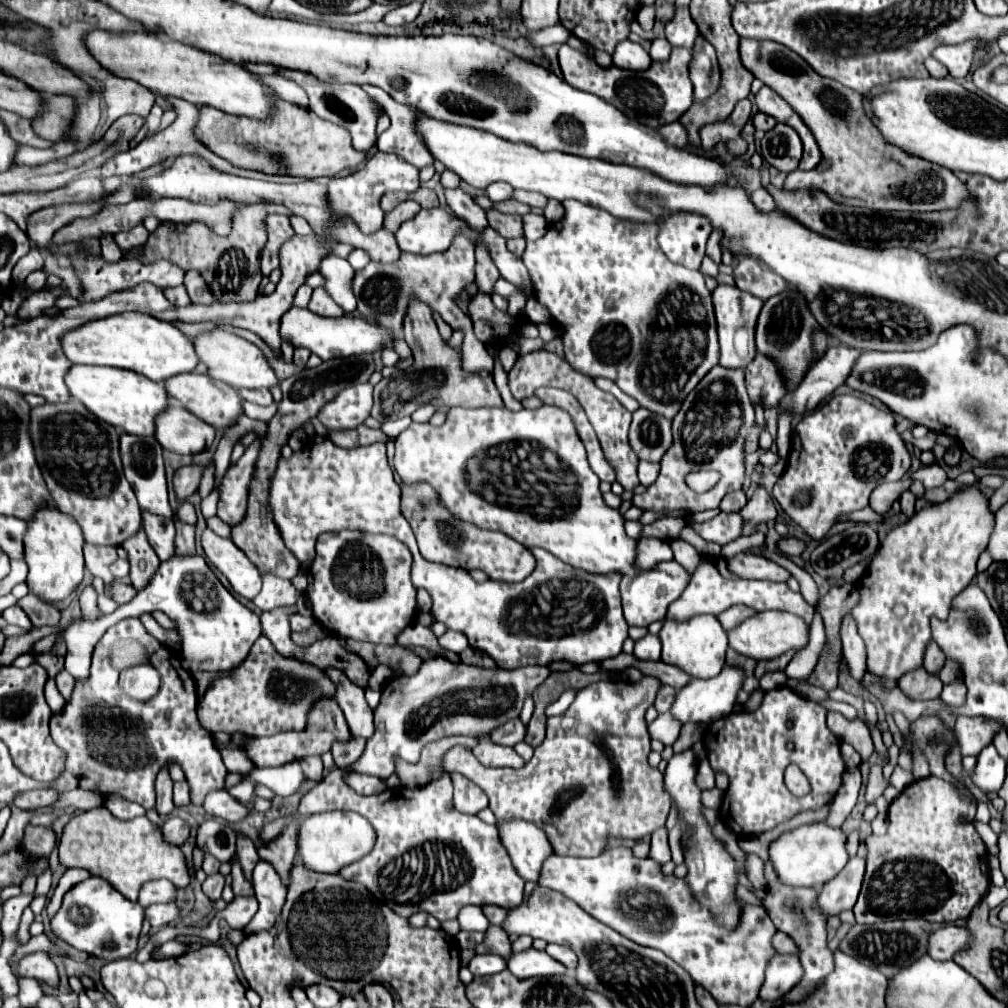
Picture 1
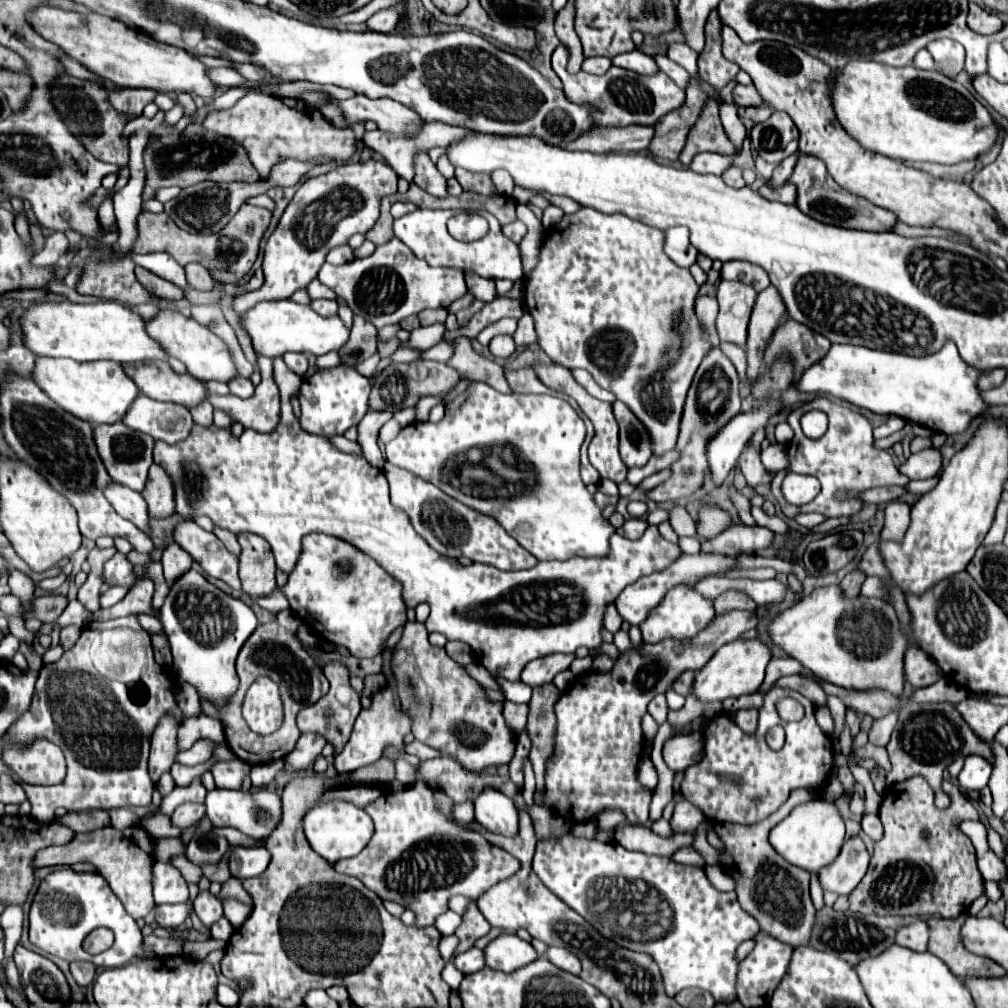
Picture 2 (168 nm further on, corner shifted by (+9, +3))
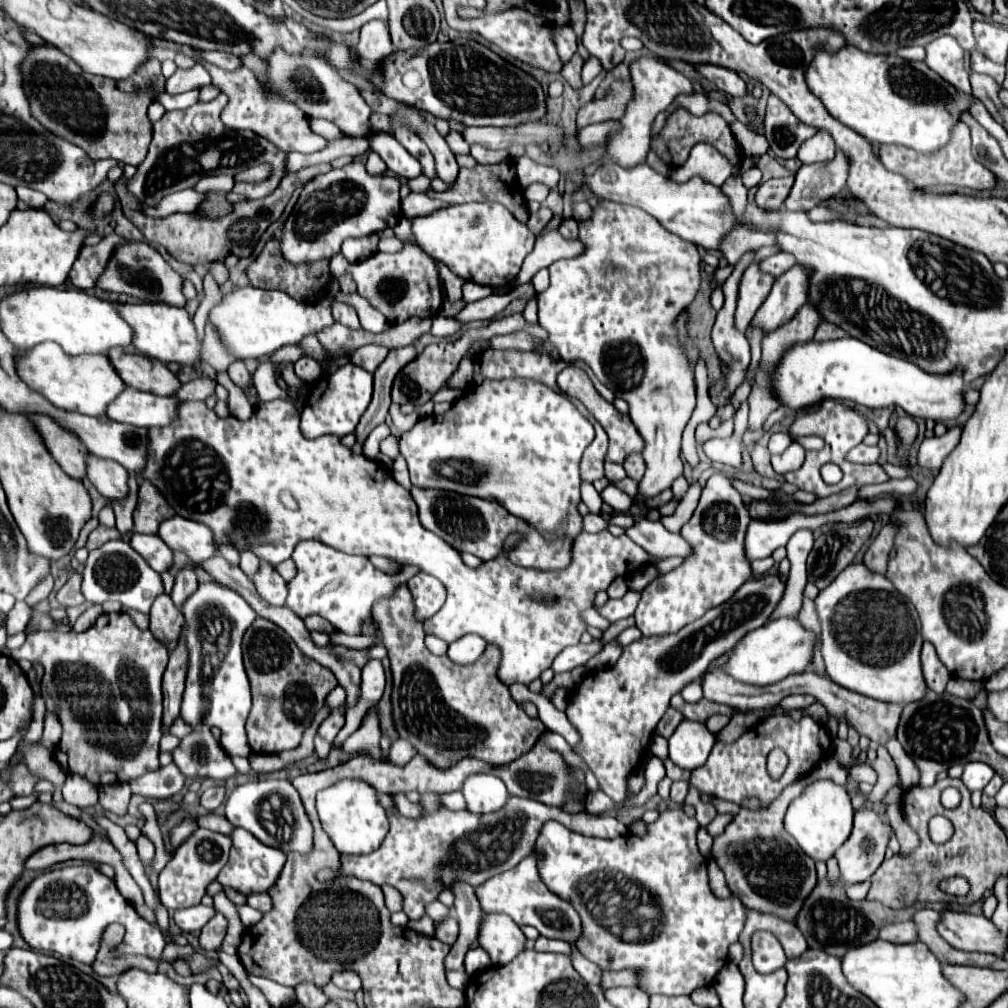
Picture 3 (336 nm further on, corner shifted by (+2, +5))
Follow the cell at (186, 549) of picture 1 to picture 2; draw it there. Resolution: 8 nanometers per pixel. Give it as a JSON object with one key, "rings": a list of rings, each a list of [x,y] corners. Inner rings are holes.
{"rings":[[[168,545],[164,555],[162,555],[162,567],[164,567],[164,577],[166,581],[176,579],[182,575],[182,571],[188,571],[192,567],[192,557],[180,547],[180,545]]]}

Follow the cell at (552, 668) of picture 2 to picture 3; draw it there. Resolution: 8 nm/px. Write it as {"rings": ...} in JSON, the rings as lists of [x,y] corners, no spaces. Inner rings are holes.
{"rings":[[[593,639],[593,643],[589,645],[573,645],[573,647],[565,647],[557,659],[553,661],[551,669],[555,673],[561,673],[561,671],[571,671],[573,667],[579,667],[579,665],[585,665],[593,655],[597,655],[599,651],[603,649],[603,641],[601,639]]]}

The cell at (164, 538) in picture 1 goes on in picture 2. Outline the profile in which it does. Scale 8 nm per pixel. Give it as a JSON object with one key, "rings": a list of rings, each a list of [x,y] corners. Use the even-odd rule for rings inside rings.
{"rings":[[[112,483],[106,489],[106,499],[112,503],[112,507],[118,511],[118,515],[132,521],[140,531],[150,535],[148,505],[146,505],[146,501],[142,499],[140,493],[134,493],[128,487],[122,487],[118,483]]]}

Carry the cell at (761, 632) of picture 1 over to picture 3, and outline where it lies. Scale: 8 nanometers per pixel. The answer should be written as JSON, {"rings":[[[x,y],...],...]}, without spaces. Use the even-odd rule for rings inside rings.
{"rings":[[[851,563],[839,573],[839,577],[827,589],[819,593],[815,605],[823,627],[823,659],[827,673],[833,681],[861,695],[887,703],[907,705],[925,697],[927,683],[919,661],[923,643],[921,623],[911,601],[903,597],[885,575],[869,571],[865,563]]]}

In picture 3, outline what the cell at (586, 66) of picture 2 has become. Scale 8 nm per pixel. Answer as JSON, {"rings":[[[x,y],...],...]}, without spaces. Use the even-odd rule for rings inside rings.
{"rings":[[[589,57],[589,61],[583,65],[583,73],[581,73],[581,81],[583,81],[583,85],[591,83],[591,81],[597,77],[599,71],[601,71],[601,63],[599,63],[595,57]]]}

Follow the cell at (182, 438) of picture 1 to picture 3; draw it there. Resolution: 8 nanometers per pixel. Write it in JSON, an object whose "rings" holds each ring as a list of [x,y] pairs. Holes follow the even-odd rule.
{"rings":[[[125,387],[109,405],[105,415],[113,421],[129,423],[135,427],[159,427],[169,425],[177,415],[177,397],[157,397],[153,393],[141,393],[133,387]]]}

